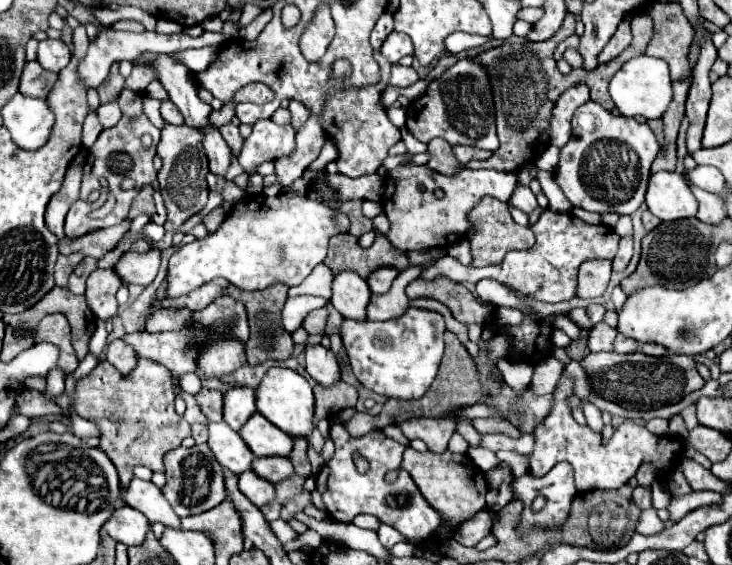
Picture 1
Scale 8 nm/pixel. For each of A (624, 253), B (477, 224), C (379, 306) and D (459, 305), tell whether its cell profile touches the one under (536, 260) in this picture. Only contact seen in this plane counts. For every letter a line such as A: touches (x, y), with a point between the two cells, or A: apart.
A: touches (617, 250)
B: touches (510, 251)
C: touches (430, 265)
D: touches (444, 277)

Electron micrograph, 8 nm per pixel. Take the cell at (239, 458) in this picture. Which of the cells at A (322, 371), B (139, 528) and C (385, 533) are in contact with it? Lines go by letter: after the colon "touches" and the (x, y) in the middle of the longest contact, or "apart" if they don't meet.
A: apart
B: apart
C: apart

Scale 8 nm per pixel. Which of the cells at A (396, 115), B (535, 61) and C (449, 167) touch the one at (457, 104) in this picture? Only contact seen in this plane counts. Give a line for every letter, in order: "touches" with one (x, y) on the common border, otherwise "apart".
A: touches (405, 117)
B: touches (492, 101)
C: touches (441, 138)

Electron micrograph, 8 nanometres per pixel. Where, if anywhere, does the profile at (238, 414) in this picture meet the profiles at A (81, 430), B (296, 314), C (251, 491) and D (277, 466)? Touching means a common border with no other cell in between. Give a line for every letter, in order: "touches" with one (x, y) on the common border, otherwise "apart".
A: apart
B: apart
C: apart
D: apart

